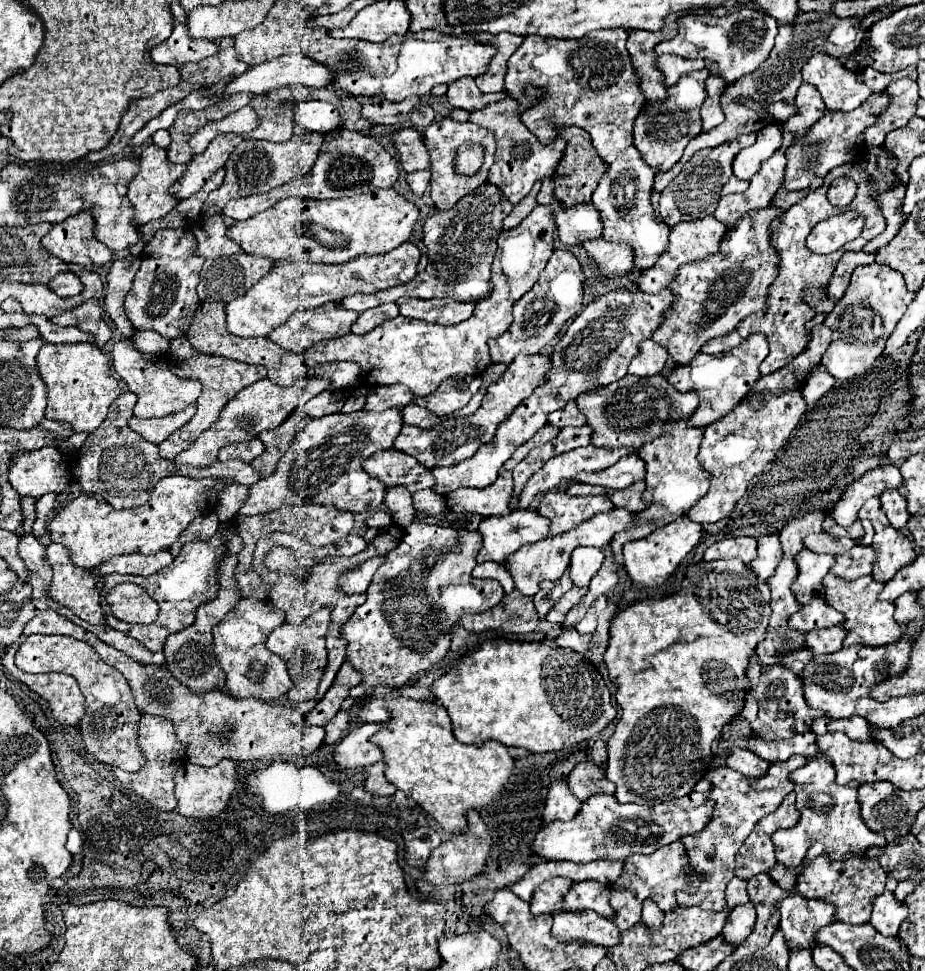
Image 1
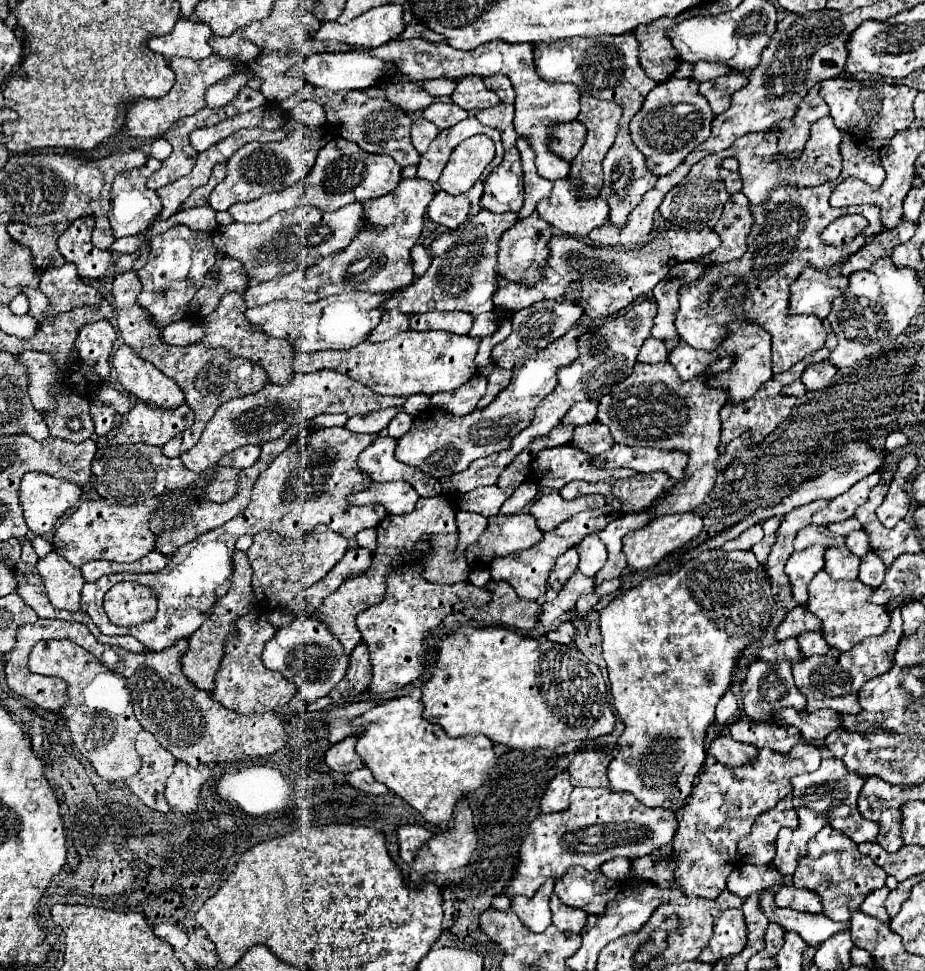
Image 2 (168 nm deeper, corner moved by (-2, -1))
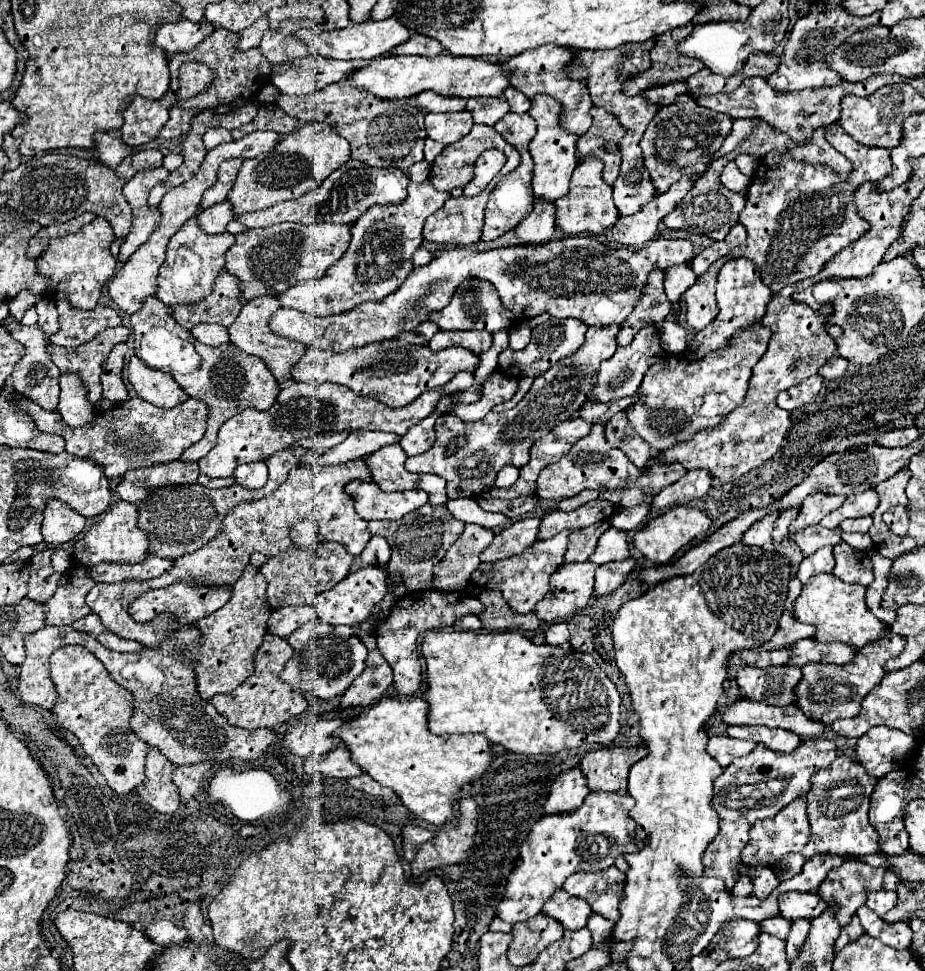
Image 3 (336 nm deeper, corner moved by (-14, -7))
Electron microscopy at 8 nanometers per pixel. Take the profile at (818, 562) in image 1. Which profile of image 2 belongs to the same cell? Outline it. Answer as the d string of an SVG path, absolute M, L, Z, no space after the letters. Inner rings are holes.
M809 546L801 552L793 552L787 560L785 574L793 586L793 598L799 604L807 602L807 586L811 578L821 572L825 566L825 548L823 546Z

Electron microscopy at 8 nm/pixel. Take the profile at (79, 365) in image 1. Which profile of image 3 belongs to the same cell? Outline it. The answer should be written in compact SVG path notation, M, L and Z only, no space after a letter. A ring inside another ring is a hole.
M7 316L3 322L1 322L1 326L17 340L17 342L21 342L23 346L25 346L25 354L21 356L21 360L19 360L19 364L15 364L15 370L13 370L13 374L11 374L11 384L13 384L13 388L15 388L15 392L17 394L21 394L21 396L25 396L25 398L29 398L29 400L33 400L33 402L37 402L41 408L45 408L45 410L55 410L57 408L57 404L59 404L59 368L53 364L53 360L51 360L51 354L49 354L47 350L47 345L49 343L49 339L42 332L38 324L34 324L33 326L23 326L21 322L17 322L15 318L11 318L11 316Z

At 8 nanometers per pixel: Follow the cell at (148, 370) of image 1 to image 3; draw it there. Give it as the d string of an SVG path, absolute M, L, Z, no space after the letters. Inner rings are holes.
M137 356L131 358L127 372L137 394L159 408L173 408L189 398L187 392L183 392L181 386L175 384L171 374L145 366Z

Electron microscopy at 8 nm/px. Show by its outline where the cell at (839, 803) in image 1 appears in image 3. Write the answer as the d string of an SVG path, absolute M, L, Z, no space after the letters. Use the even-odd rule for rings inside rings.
M837 756L829 768L813 774L811 790L807 794L807 816L811 824L811 838L803 852L787 854L781 858L779 864L783 872L775 872L781 882L799 874L805 860L815 852L839 854L839 856L853 856L853 854L863 856L879 852L879 838L875 834L875 828L867 820L871 790L875 788L875 782L877 778L869 776L867 770L863 770L863 766L849 756Z

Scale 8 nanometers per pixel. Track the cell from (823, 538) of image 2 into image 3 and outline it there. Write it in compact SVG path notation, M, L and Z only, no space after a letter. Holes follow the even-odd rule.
M819 524L809 526L807 530L795 530L791 534L791 538L803 550L805 556L813 554L815 550L819 550L823 546L835 546L835 544L841 542L841 538L839 538L839 534L835 530L827 530L827 528L819 526Z

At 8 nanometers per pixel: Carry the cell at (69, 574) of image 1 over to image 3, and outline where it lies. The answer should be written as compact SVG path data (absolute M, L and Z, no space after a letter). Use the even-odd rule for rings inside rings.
M71 568L61 576L61 584L55 594L45 602L45 623L49 626L67 626L91 610L85 602L87 592L93 586L85 568Z

